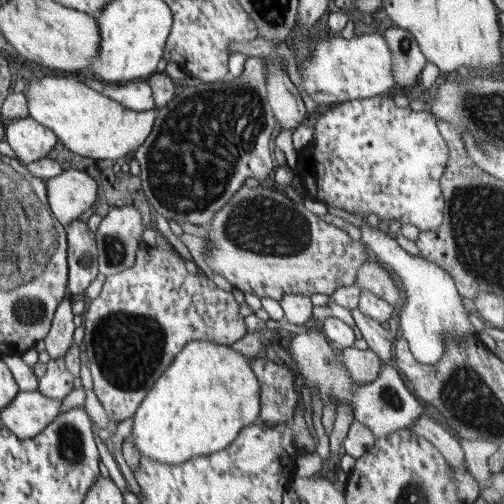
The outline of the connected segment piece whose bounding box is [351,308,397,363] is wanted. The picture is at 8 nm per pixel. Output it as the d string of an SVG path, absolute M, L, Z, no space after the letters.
M358 308L352 309L351 315L354 318L355 326L361 330L365 347L372 349L383 362L391 362L393 341L397 337L381 326L377 320L364 315Z

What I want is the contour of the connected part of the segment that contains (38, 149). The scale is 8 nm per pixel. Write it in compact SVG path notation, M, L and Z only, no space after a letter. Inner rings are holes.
M30 116L14 119L4 127L5 141L21 162L36 162L46 158L59 139L52 130Z

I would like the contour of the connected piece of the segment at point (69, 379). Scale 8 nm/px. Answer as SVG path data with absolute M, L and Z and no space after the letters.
M65 357L50 359L47 368L46 373L38 380L38 391L50 400L63 400L73 391L75 379L68 372Z

